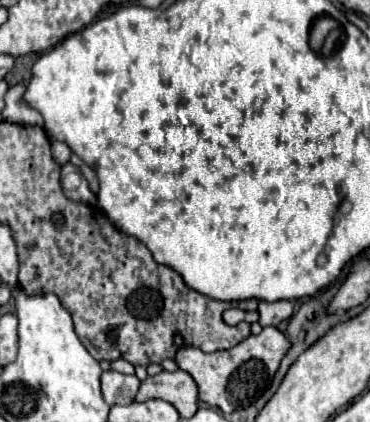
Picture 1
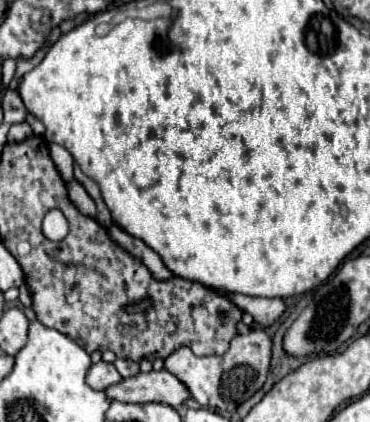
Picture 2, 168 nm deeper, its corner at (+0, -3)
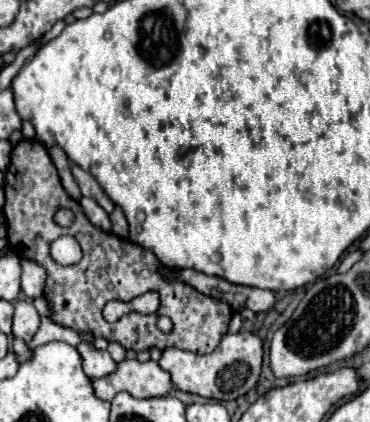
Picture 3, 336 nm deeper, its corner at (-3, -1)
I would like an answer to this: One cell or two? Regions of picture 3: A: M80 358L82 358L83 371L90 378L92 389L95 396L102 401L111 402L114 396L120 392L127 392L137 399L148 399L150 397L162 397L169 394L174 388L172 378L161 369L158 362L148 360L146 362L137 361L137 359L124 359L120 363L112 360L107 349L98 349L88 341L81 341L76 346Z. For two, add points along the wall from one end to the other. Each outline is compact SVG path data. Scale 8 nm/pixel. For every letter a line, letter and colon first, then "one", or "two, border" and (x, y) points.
A: two, border (117, 364), (115, 369), (107, 375), (90, 379)

